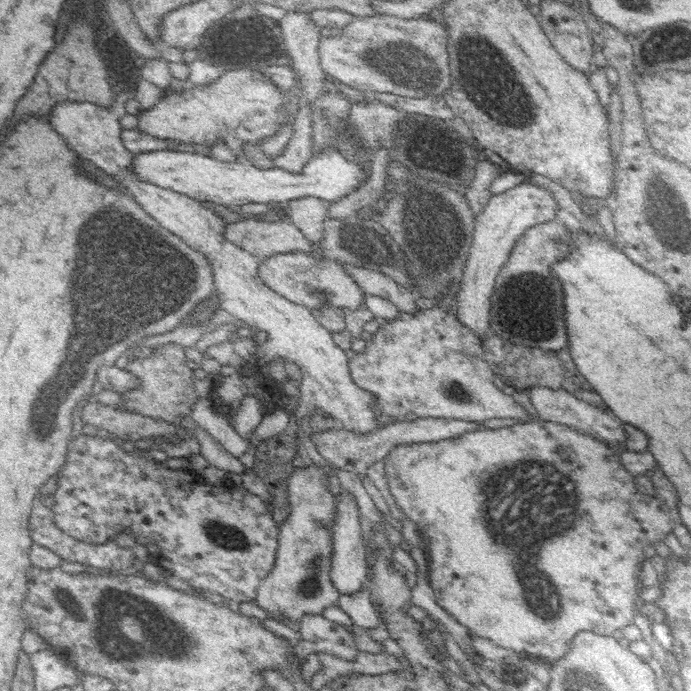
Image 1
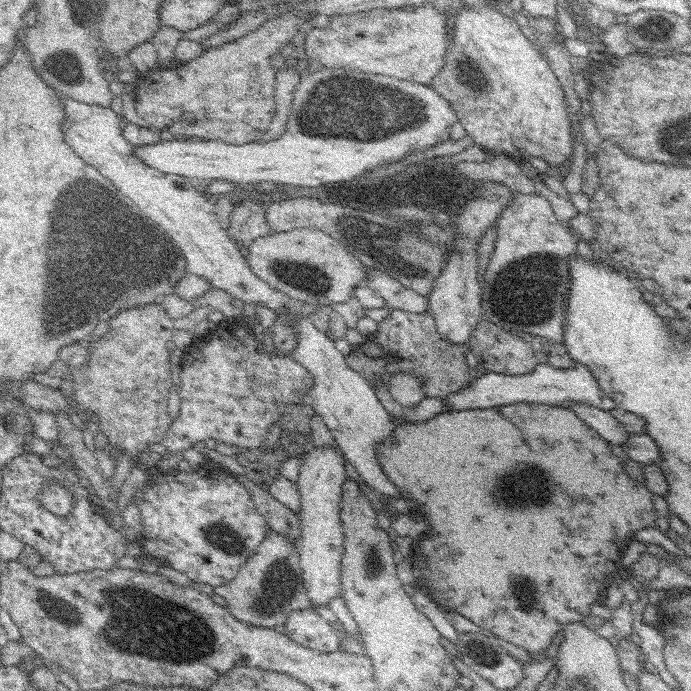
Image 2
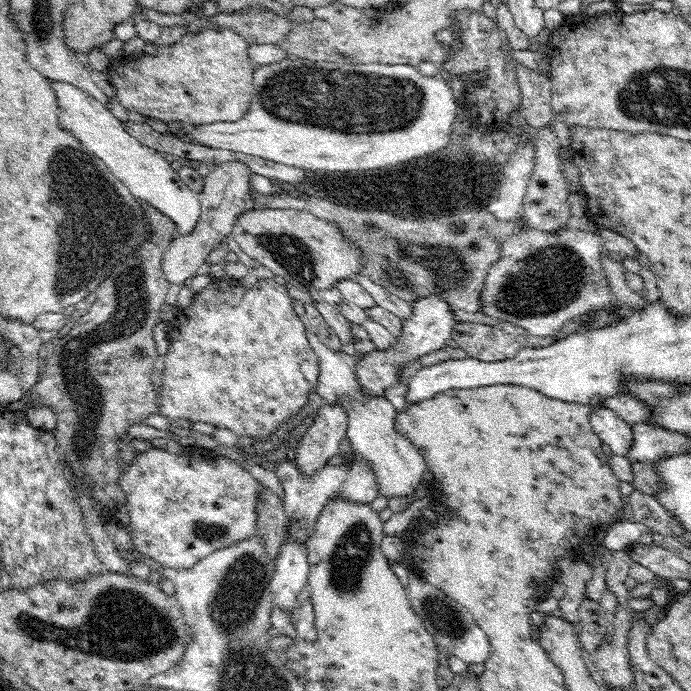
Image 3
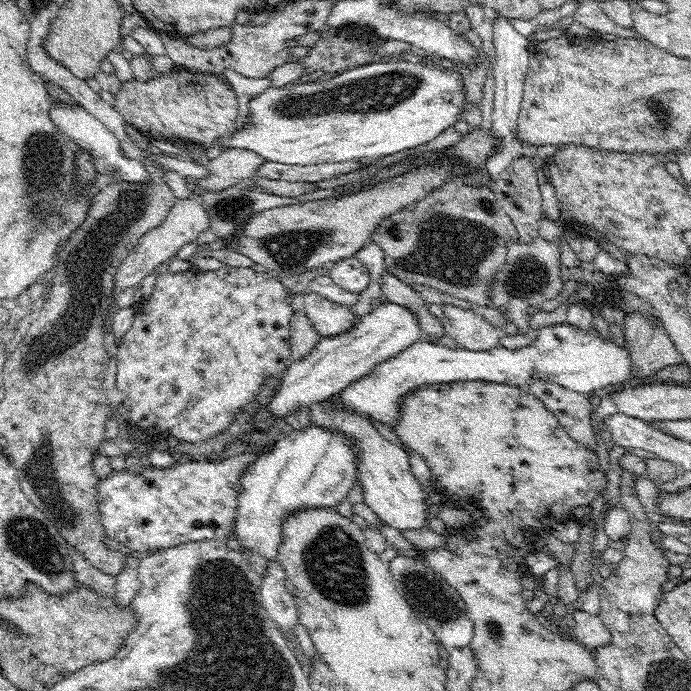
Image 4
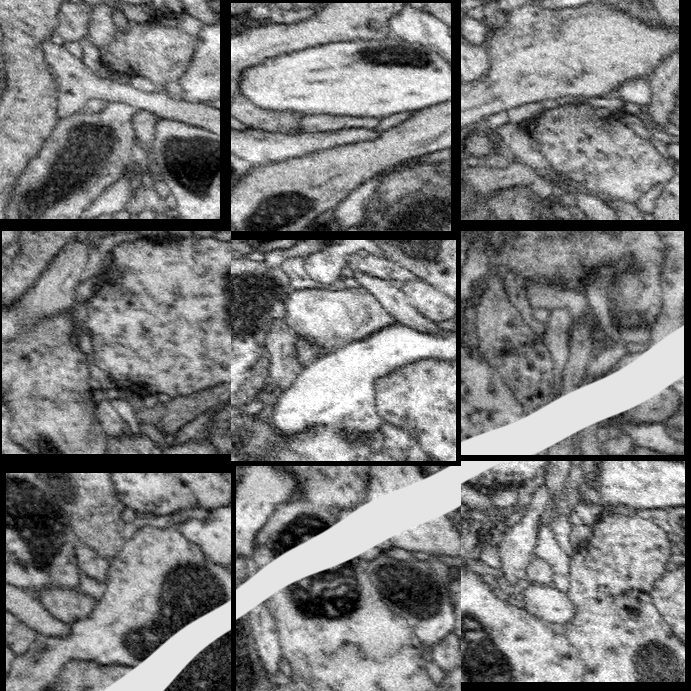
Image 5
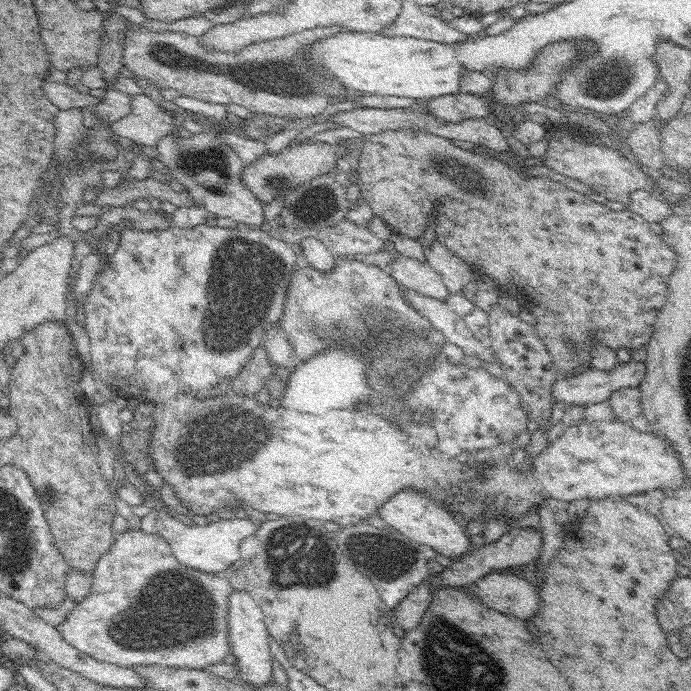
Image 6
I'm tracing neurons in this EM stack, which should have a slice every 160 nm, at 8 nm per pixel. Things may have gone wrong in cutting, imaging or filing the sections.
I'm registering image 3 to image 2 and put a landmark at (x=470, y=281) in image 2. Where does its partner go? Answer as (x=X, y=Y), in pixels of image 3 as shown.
(x=469, y=297)

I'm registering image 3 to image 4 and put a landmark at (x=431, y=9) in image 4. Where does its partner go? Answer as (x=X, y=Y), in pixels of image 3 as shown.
(x=433, y=5)

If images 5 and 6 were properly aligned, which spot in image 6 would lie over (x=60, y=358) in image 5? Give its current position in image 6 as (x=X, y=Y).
(x=83, y=372)

